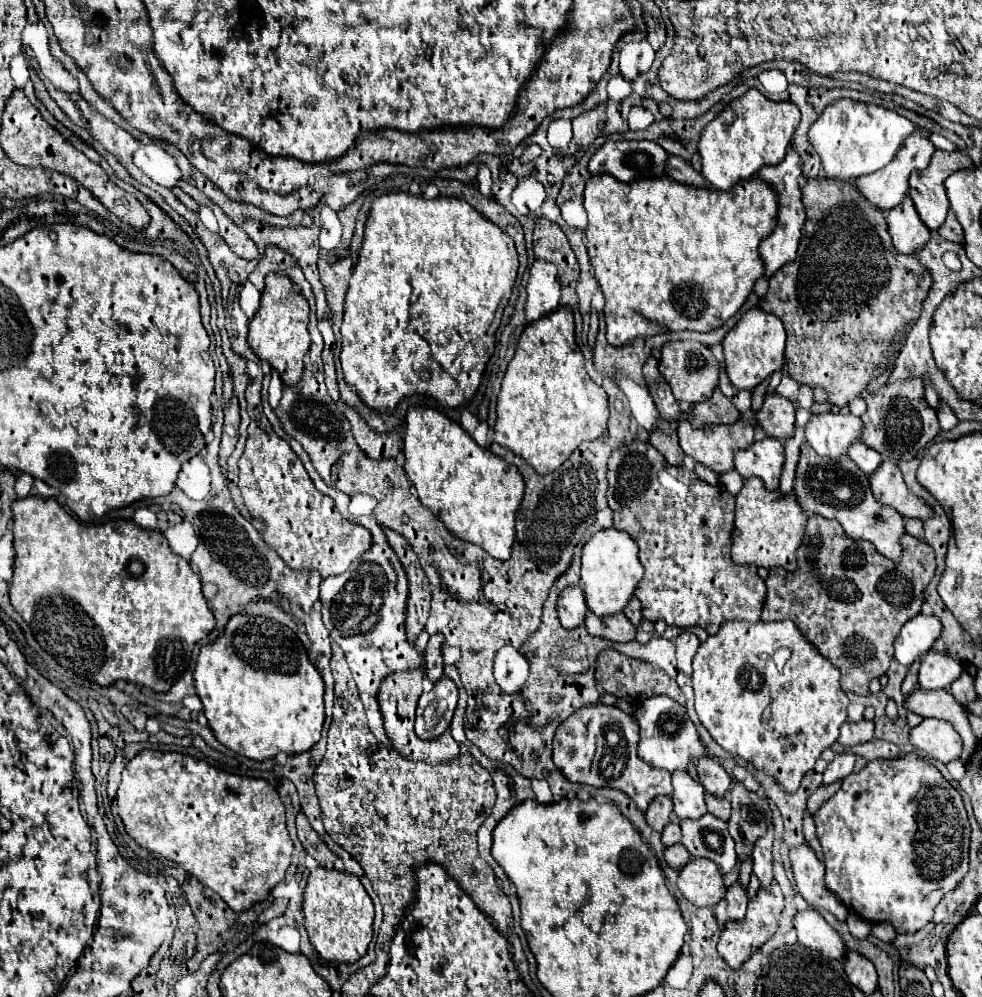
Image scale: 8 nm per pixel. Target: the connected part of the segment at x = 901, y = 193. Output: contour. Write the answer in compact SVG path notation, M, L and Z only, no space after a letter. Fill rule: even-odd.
M919 128L919 134L913 134L911 138L907 138L907 146L903 146L903 150L899 150L899 154L893 158L893 162L889 162L883 170L877 170L873 174L865 174L863 178L857 178L857 190L861 192L861 196L871 202L873 206L877 206L881 212L889 212L895 206L899 206L907 196L909 196L909 174L913 168L925 168L931 154L935 152L933 144L927 140L929 132Z

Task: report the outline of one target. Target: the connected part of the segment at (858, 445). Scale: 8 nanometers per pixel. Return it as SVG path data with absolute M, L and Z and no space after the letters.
M855 442L855 446L851 446L851 454L849 454L849 458L863 470L863 474L873 474L879 466L881 466L881 462L883 462L883 458L881 458L881 454L879 452L875 452L875 450L871 450L867 444L863 444L863 442Z

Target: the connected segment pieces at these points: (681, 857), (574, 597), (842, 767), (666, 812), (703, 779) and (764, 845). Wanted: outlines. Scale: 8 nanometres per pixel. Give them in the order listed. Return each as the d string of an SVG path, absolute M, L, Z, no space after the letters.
M675 844L675 846L669 846L665 848L665 860L667 864L673 868L673 870L681 870L687 860L689 860L689 854L687 854L687 848L683 844Z
M569 586L563 590L559 602L557 602L557 612L559 620L567 630L573 630L577 626L585 624L587 618L587 604L585 604L585 594L579 586Z
M837 754L823 774L823 784L829 786L829 784L845 778L847 774L851 774L855 768L855 760L857 760L855 754Z
M669 796L655 798L655 802L651 802L651 806L645 810L647 824L657 832L663 832L667 822L671 822L671 816L673 816L673 802Z
M701 758L697 762L697 774L699 782L703 784L707 794L713 794L715 798L725 798L725 794L731 788L731 776L725 772L725 768L715 758Z
M769 828L767 834L759 838L759 842L755 842L753 846L753 874L759 878L763 888L769 888L773 880L771 846L773 846L773 828Z

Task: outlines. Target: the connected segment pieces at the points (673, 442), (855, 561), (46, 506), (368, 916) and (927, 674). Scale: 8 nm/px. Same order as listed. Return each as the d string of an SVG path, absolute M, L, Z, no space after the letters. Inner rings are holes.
M667 422L663 424L663 430L661 430L661 432L657 432L657 434L651 436L649 442L651 442L651 446L655 446L655 448L665 456L665 460L667 460L671 466L683 466L685 454L683 454L681 446L679 446L677 432L671 430Z
M811 516L807 522L803 546L799 546L797 550L797 562L799 566L793 572L777 568L769 570L769 576L765 580L767 598L761 620L785 620L785 618L793 620L799 626L799 630L803 630L805 638L813 642L819 648L819 652L841 670L843 690L867 696L869 682L889 670L889 664L893 660L893 642L901 626L921 612L921 606L925 602L925 588L935 576L933 548L923 540L907 534L907 538L903 538L903 556L899 562L887 560L875 548L865 550L863 562L863 542L847 538L843 528L835 520ZM873 564L887 564L875 584L873 584Z
M27 496L23 500L13 502L13 536L15 536L15 564L13 564L13 578L9 584L9 596L13 608L23 616L23 620L31 626L35 640L41 644L43 650L47 650L65 670L73 672L79 678L87 678L99 686L111 686L119 680L141 684L145 688L151 688L155 692L167 692L189 668L193 646L209 636L209 632L215 626L215 618L211 614L211 608L201 592L201 580L193 572L187 560L179 558L171 548L167 538L159 530L145 530L137 526L133 520L117 522L117 524L83 524L75 520L71 514L67 514L55 498L41 498L41 496Z
M317 868L309 874L303 900L305 928L313 948L327 962L357 962L373 938L373 902L357 876Z
M929 650L921 662L919 688L923 690L943 690L949 688L963 674L963 666L949 654Z

